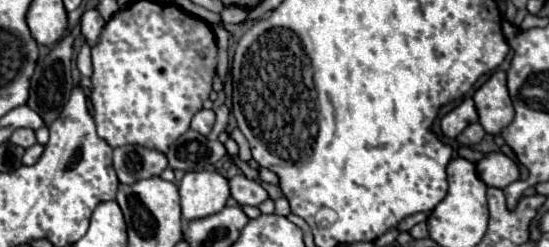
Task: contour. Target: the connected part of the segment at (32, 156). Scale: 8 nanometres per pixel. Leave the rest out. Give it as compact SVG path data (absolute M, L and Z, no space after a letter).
M35 143L33 147L29 147L29 149L25 151L25 155L23 155L23 165L35 165L35 163L39 161L41 153L43 153L43 145Z

